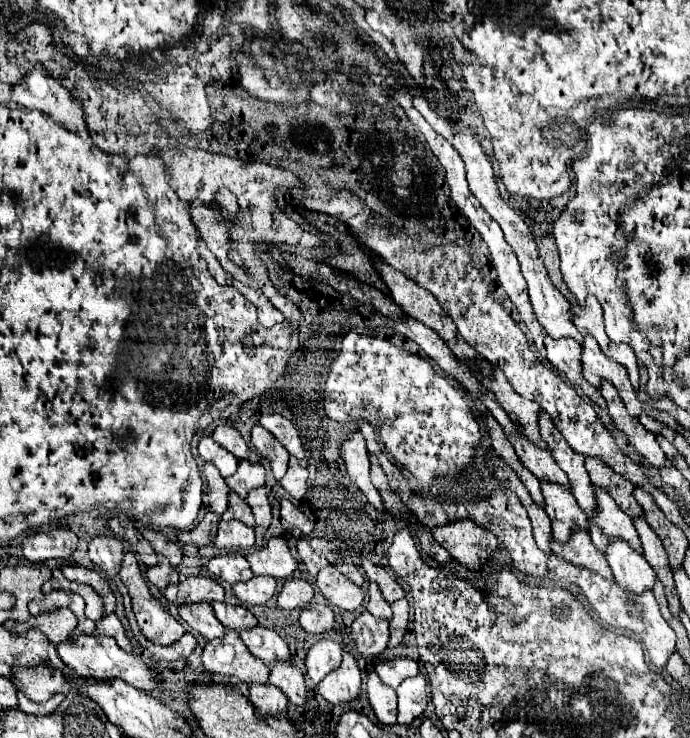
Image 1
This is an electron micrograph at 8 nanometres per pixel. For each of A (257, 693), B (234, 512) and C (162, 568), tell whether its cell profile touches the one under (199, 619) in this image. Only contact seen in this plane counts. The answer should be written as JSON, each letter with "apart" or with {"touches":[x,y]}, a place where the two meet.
{"A":"apart","B":"apart","C":"apart"}

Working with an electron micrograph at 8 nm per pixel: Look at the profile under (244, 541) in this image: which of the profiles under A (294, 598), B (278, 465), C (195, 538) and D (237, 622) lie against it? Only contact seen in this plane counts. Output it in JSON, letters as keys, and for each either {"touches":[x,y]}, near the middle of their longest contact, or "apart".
{"A":"apart","B":"apart","C":{"touches":[216,532]},"D":"apart"}

